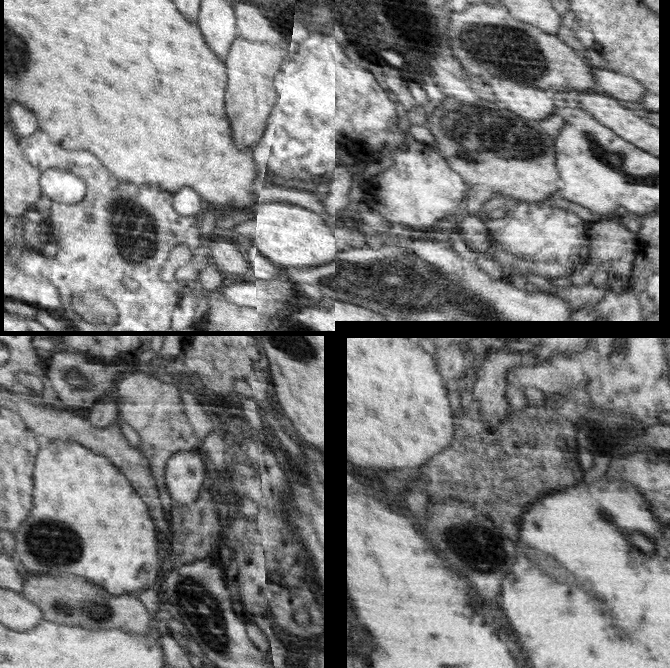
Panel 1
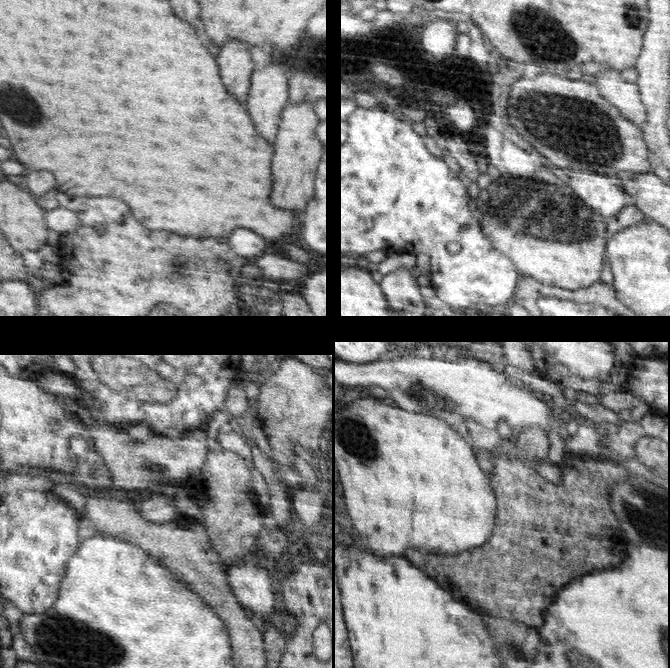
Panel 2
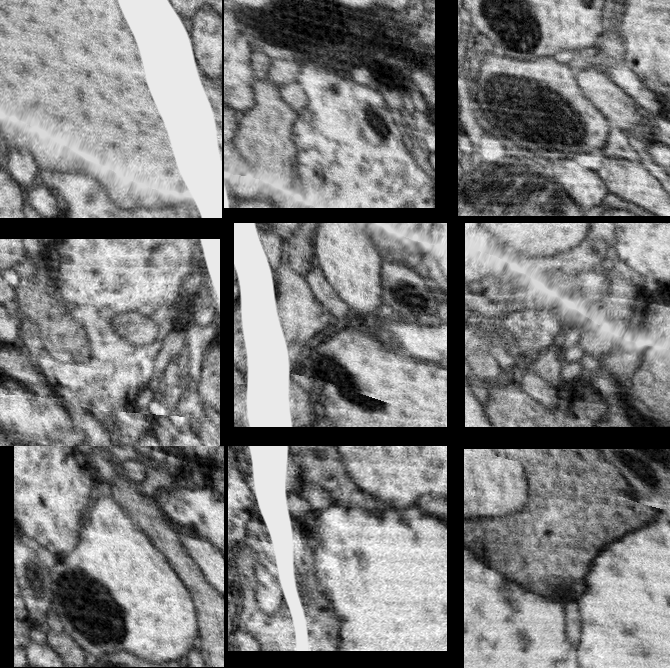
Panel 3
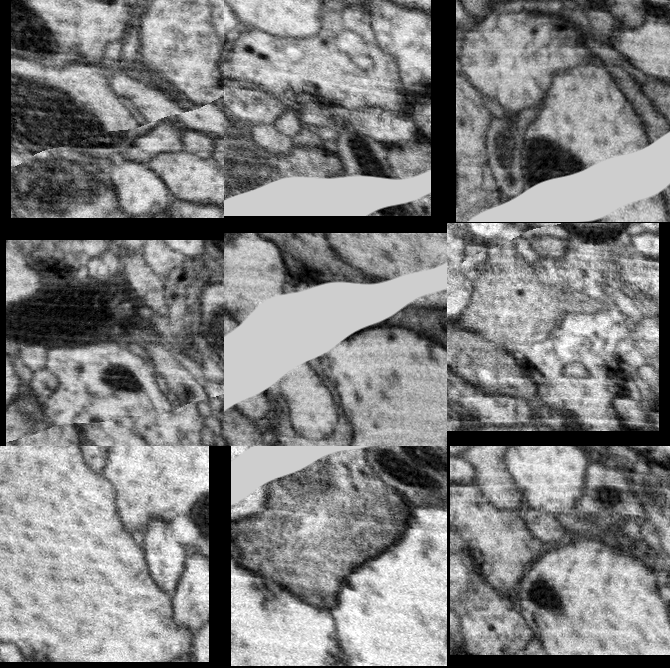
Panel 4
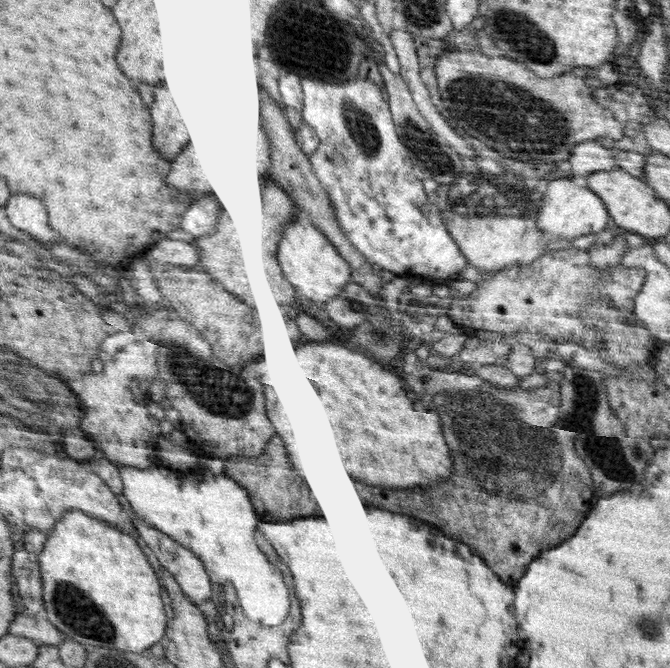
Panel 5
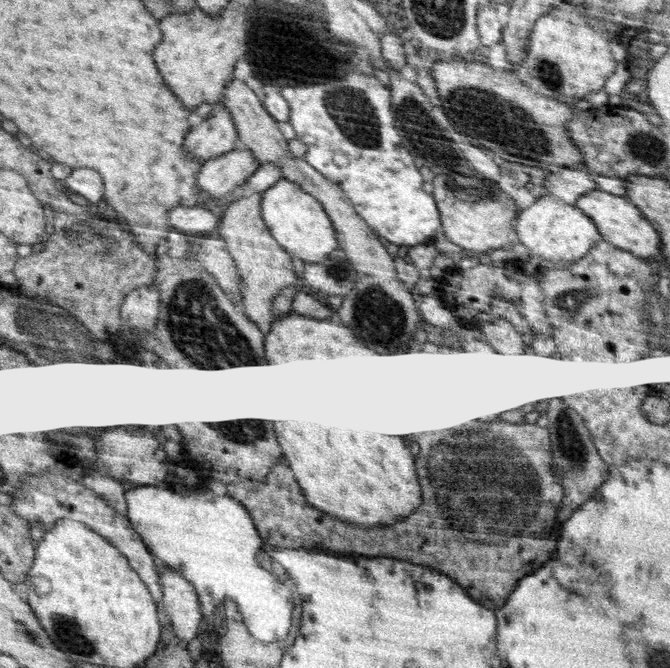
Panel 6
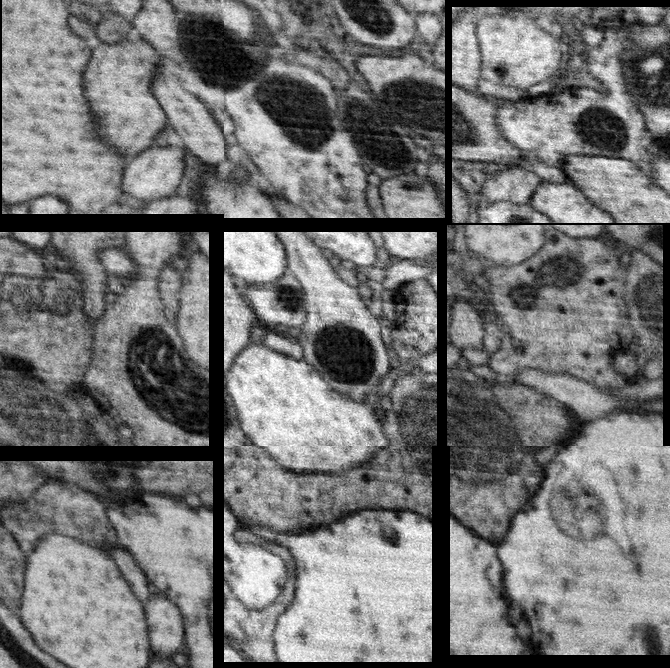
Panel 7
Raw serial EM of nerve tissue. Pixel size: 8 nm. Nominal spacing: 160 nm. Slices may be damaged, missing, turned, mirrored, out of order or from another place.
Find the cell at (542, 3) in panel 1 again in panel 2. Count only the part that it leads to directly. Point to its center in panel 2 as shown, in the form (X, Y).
(626, 96)

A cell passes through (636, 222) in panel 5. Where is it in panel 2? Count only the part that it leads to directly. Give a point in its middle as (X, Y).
(660, 201)

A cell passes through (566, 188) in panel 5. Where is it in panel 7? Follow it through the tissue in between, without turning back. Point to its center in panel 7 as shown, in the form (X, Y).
(509, 232)

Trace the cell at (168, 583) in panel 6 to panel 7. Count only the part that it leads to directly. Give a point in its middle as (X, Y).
(167, 624)

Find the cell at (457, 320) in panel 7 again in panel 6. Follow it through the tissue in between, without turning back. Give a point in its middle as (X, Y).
(503, 337)

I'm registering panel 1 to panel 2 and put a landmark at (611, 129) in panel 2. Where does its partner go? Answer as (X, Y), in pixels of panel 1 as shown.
(530, 54)

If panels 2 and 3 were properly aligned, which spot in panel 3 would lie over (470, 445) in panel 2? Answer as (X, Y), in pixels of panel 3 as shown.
(486, 392)

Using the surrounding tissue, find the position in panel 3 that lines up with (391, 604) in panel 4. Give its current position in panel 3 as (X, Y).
(625, 582)

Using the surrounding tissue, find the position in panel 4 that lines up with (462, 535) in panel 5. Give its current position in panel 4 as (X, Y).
(260, 553)

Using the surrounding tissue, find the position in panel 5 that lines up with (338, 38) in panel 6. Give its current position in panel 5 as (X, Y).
(335, 25)

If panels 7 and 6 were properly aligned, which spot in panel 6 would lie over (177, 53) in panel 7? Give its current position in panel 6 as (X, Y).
(236, 44)

